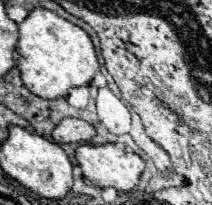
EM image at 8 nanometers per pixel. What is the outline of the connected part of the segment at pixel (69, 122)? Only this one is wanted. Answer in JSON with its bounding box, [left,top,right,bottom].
[51,117,95,145]

